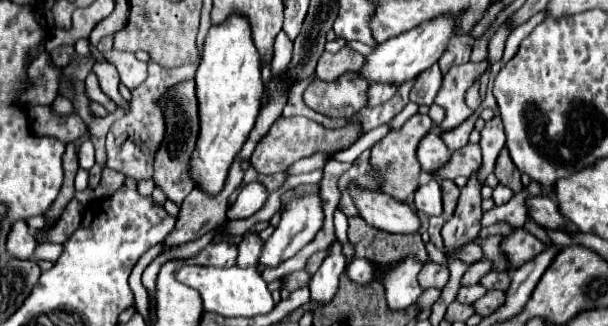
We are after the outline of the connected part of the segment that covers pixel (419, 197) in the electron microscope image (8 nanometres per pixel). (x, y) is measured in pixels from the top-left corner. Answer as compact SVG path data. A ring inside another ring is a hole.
M430 179L420 185L420 189L414 193L414 205L428 217L442 215L442 191L438 179Z

